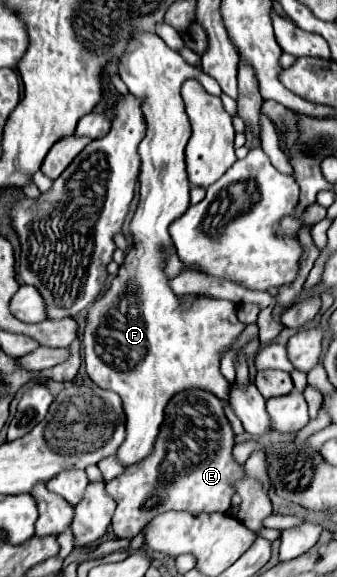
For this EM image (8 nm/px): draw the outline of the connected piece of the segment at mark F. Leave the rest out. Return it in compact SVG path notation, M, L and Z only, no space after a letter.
M136 35L136 39L132 39L132 43L128 43L128 51L124 51L124 55L118 59L118 73L120 73L120 79L126 83L126 87L130 89L130 93L136 93L138 97L144 99L144 117L146 117L146 123L148 123L148 131L146 131L146 137L142 139L140 143L140 159L142 159L142 171L140 171L140 201L138 201L138 207L134 211L134 217L130 219L128 223L128 231L132 235L132 249L126 253L124 257L124 265L120 267L118 275L112 279L110 287L104 291L104 295L100 295L100 299L96 299L96 303L92 303L92 307L88 309L86 313L86 327L84 327L84 333L82 333L82 345L84 345L84 367L86 367L86 373L88 377L94 381L94 385L98 385L100 389L106 389L106 391L114 391L116 395L120 395L122 399L122 407L124 407L124 413L126 413L126 439L124 443L120 445L118 449L118 459L122 461L122 465L132 465L132 463L138 463L140 459L148 457L154 449L154 441L156 441L156 435L158 435L158 429L162 425L162 419L164 419L164 407L168 405L168 401L172 399L172 395L176 395L178 391L184 391L184 389L206 389L210 393L214 393L218 399L226 401L228 399L228 393L230 393L230 383L220 375L220 353L226 351L234 339L244 331L244 325L238 321L236 317L236 303L232 301L226 301L226 299L208 299L208 297L194 297L194 303L192 307L188 307L188 311L184 311L184 307L180 307L180 303L184 299L190 299L190 295L186 297L180 297L180 295L174 295L172 287L168 285L168 275L164 273L164 261L168 257L168 249L172 247L172 239L170 239L170 233L168 233L168 227L174 219L178 219L190 205L190 181L188 181L188 175L186 175L186 163L184 163L184 147L190 139L190 121L188 121L188 115L184 111L184 101L182 101L182 95L180 95L180 87L186 79L195 77L204 89L211 95L220 96L222 94L221 87L218 82L192 65L188 65L176 51L172 51L158 35Z

